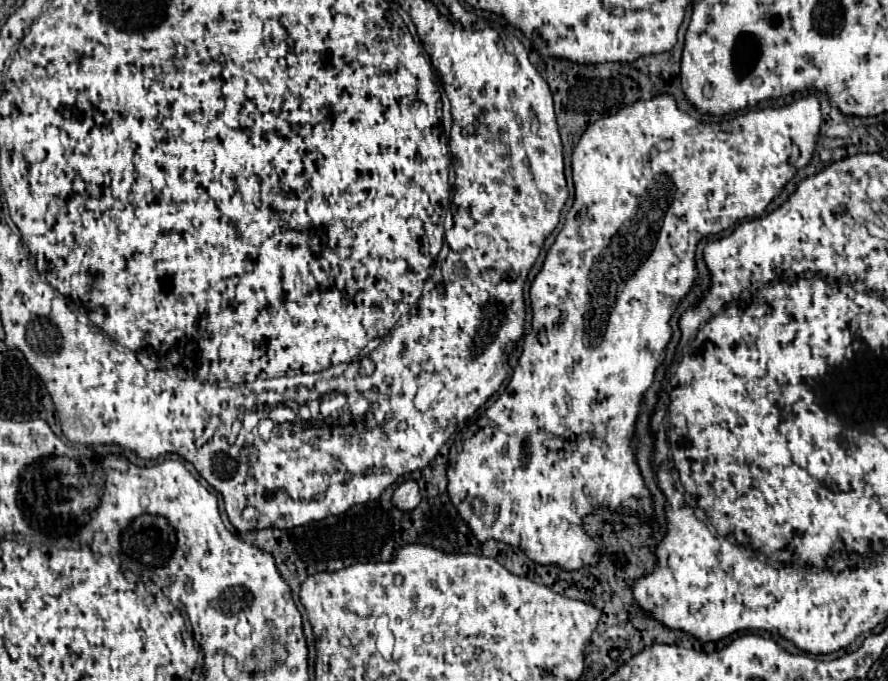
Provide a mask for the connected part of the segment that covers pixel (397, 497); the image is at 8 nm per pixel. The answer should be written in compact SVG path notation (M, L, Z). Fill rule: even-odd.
M415 480L403 482L403 484L393 492L393 504L395 504L399 510L413 510L419 502L421 502L421 494L419 494L419 486L417 486Z

